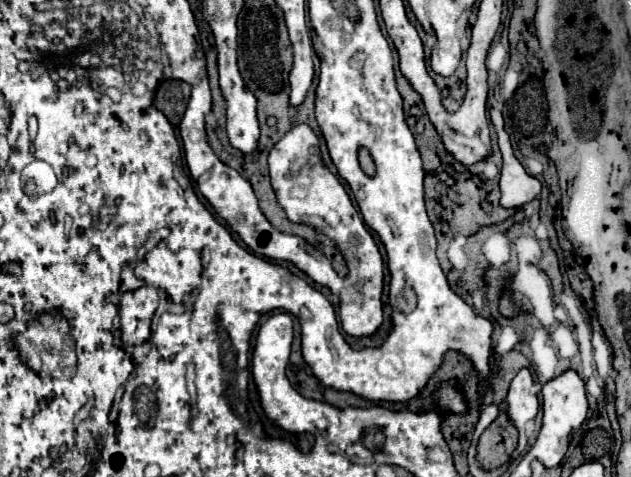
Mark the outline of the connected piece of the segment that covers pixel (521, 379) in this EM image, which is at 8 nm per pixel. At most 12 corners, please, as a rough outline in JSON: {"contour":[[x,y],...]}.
{"contour":[[523,368],[509,387],[509,414],[525,450],[525,422],[539,412],[531,373]]}

